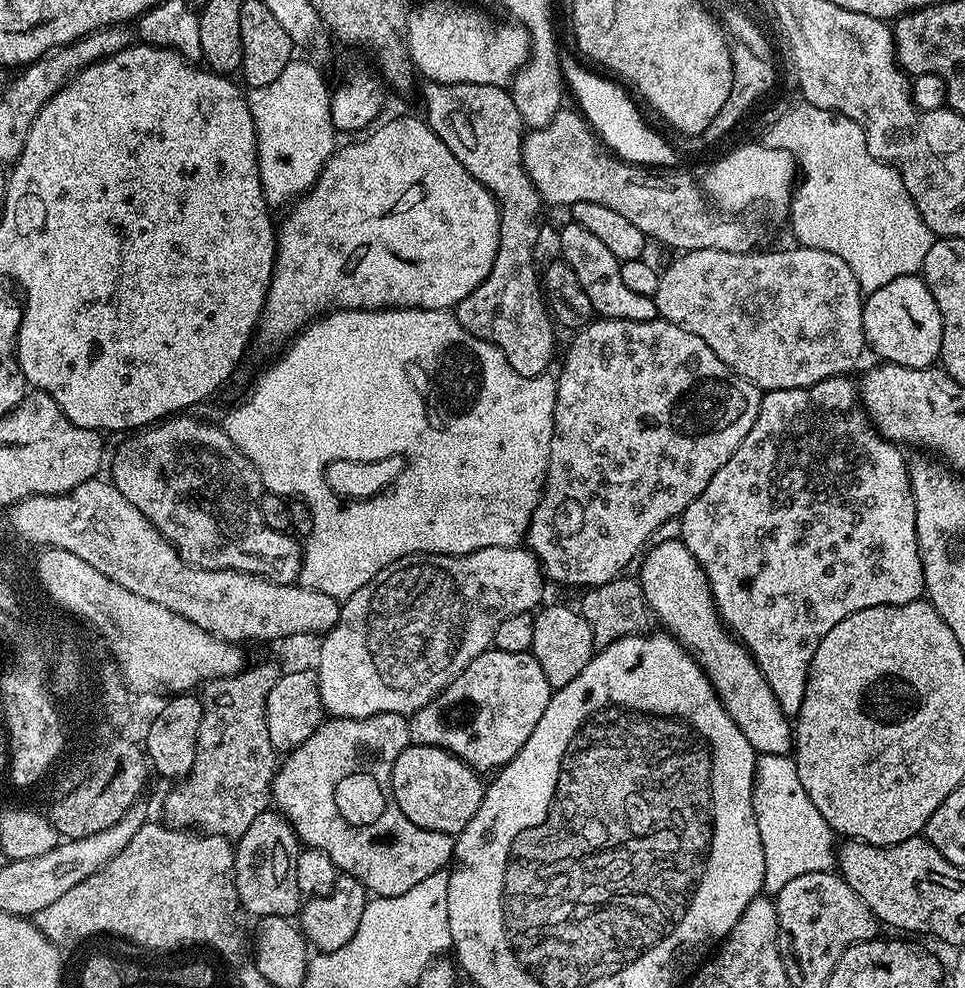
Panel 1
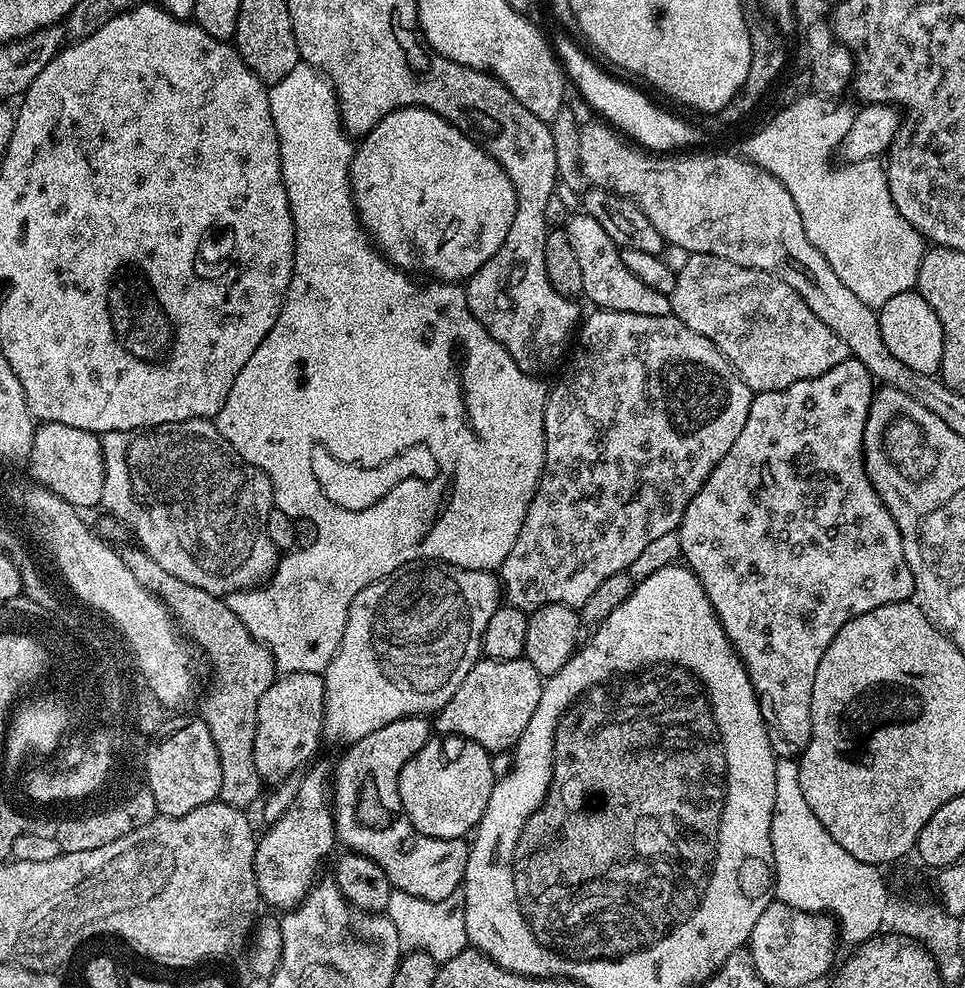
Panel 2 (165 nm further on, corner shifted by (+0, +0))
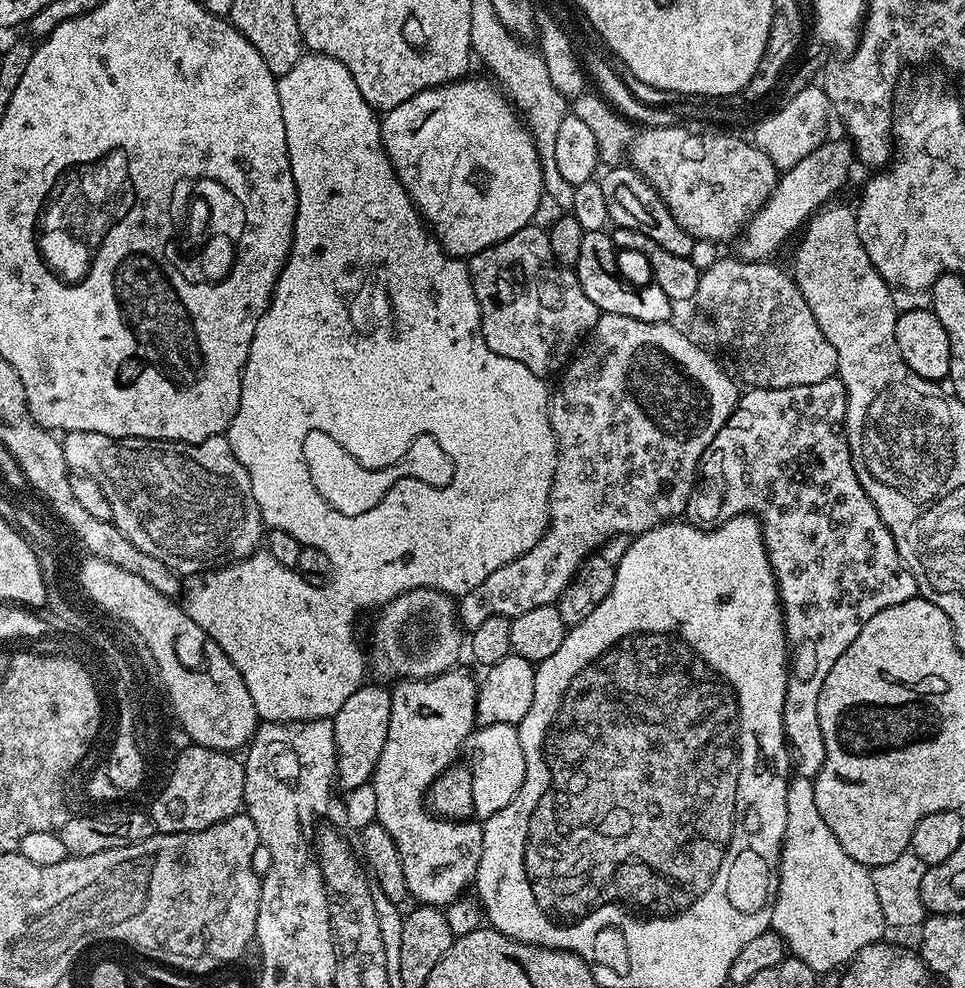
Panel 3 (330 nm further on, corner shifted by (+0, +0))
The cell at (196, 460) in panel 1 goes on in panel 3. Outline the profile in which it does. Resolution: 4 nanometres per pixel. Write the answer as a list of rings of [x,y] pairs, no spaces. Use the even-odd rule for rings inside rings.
[[[70,432],[63,437],[62,443],[64,457],[73,473],[98,478],[100,486],[109,500],[107,511],[110,513],[110,519],[116,528],[122,530],[122,534],[126,534],[126,538],[130,538],[130,542],[134,542],[134,546],[138,546],[138,550],[146,550],[146,554],[150,554],[150,558],[158,558],[158,562],[162,562],[181,577],[191,578],[205,570],[212,570],[229,562],[244,560],[259,549],[256,548],[259,544],[261,547],[262,537],[266,532],[264,520],[260,516],[258,502],[254,502],[254,494],[250,490],[250,474],[246,474],[246,466],[242,466],[242,462],[238,462],[238,458],[234,458],[234,450],[230,450],[227,435],[206,438],[197,444],[187,444],[177,440],[151,440],[137,436],[114,438],[93,432]]]

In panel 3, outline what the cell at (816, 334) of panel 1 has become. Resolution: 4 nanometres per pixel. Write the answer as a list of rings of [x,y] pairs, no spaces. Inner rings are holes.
[[[739,258],[714,261],[701,271],[695,307],[700,307],[712,319],[717,342],[736,359],[739,379],[744,379],[748,388],[810,386],[837,375],[838,354],[834,346],[830,346],[826,334],[822,334],[795,280],[785,269],[783,272],[772,263],[776,262],[749,262]]]

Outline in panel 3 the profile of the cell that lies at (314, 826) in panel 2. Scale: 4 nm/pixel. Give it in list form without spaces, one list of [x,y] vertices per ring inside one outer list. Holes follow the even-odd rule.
[[[365,682],[361,684],[346,702],[342,710],[331,717],[334,726],[334,746],[338,757],[338,784],[344,788],[360,788],[371,781],[378,766],[378,757],[382,755],[382,746],[386,746],[386,734],[390,730],[390,706],[393,693],[380,684]]]

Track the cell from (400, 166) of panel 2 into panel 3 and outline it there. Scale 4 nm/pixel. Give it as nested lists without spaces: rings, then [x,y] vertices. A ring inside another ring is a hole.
[[[465,78],[456,80],[453,84],[443,84],[437,88],[422,90],[418,94],[406,98],[406,102],[387,109],[380,121],[380,133],[382,134],[382,142],[384,143],[384,153],[390,158],[390,162],[396,171],[396,176],[410,194],[413,204],[420,211],[425,224],[431,228],[433,236],[439,240],[440,245],[450,255],[461,258],[476,256],[482,250],[486,250],[506,238],[510,238],[510,234],[518,234],[518,230],[529,227],[533,223],[532,220],[534,212],[538,207],[539,199],[545,194],[542,166],[539,164],[538,150],[535,148],[535,142],[532,140],[531,133],[528,131],[528,125],[518,115],[516,108],[513,107],[513,103],[509,100],[508,96],[491,79],[472,79]]]

